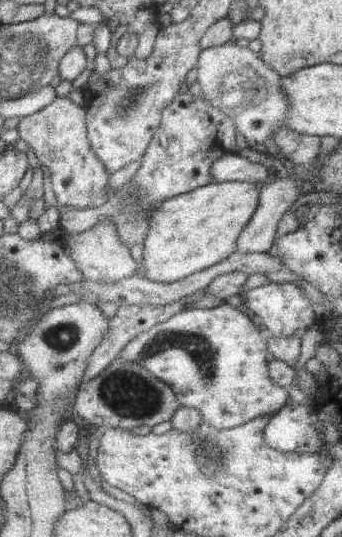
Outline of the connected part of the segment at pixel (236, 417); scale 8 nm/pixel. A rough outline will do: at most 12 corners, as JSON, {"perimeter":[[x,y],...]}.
{"perimeter":[[224,301],[133,339],[141,363],[213,427],[290,401],[267,339]]}

